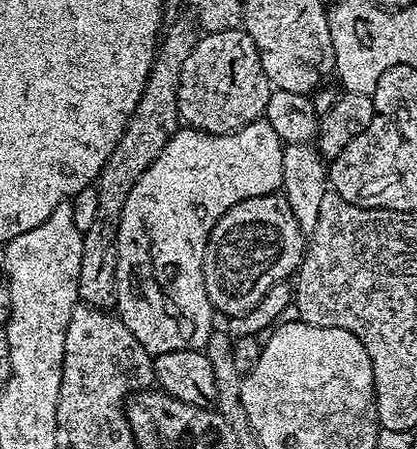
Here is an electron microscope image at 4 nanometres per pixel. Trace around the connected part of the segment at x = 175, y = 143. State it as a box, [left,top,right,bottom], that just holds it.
[114,119,284,355]

